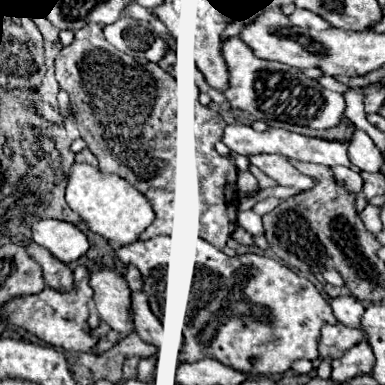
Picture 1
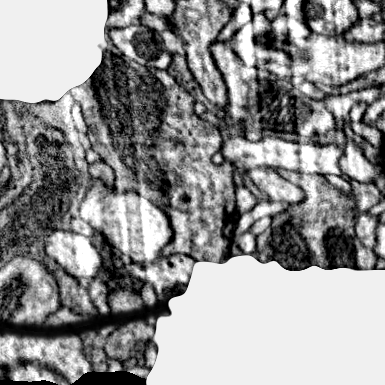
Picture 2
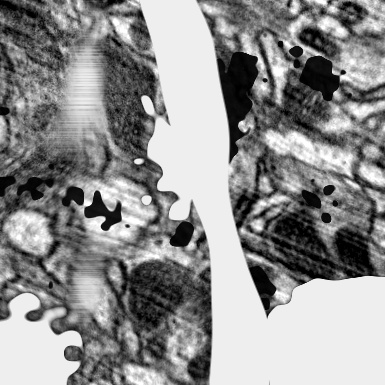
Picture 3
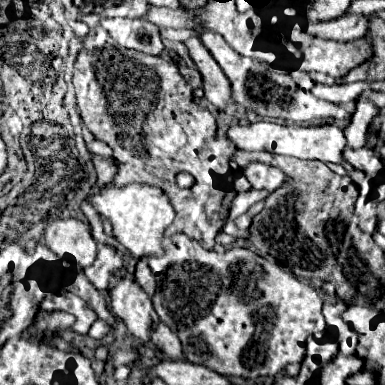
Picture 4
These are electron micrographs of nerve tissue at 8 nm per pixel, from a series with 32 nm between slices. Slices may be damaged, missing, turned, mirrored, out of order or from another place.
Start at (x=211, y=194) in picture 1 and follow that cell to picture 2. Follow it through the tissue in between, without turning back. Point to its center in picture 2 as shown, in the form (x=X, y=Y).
(x=143, y=124)

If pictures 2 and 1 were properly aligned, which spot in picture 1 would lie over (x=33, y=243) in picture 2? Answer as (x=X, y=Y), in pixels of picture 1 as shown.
(x=22, y=231)

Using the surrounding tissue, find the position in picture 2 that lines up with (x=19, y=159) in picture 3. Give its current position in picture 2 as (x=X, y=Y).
(x=27, y=186)

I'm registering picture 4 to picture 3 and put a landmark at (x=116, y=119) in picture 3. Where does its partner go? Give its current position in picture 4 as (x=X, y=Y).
(x=119, y=125)

